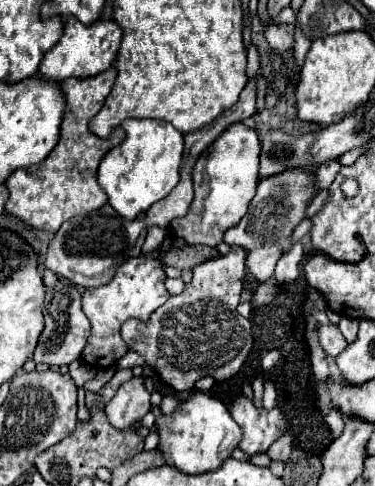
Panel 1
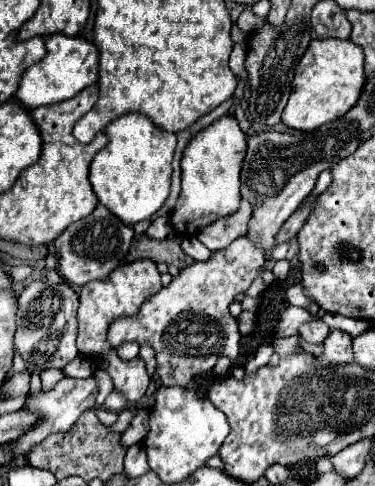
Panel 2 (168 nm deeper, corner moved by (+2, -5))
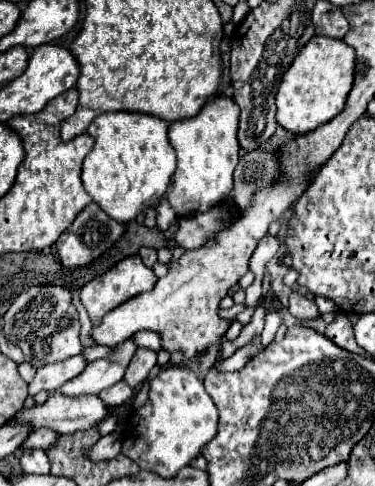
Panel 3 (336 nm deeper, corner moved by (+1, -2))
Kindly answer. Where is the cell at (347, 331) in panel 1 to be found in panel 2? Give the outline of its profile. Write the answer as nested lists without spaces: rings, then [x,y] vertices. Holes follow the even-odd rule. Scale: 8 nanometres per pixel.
[[[331,328],[327,340],[323,342],[323,358],[327,362],[353,362],[351,336],[345,330]]]

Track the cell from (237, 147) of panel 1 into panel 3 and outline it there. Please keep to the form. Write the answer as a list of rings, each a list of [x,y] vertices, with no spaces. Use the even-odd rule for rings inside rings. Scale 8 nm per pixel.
[[[218,95],[208,105],[204,105],[204,109],[200,109],[196,117],[176,121],[170,125],[168,137],[176,151],[178,167],[172,177],[174,189],[168,195],[168,201],[178,217],[208,211],[220,205],[230,195],[234,187],[232,173],[238,163],[238,151],[240,151],[238,113],[240,109],[232,99]]]

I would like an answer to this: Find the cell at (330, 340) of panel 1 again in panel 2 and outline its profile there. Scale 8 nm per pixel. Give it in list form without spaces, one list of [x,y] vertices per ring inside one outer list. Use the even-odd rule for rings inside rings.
[[[313,318],[311,322],[305,322],[299,326],[299,336],[311,344],[323,344],[327,334],[329,334],[329,326],[319,318]]]

